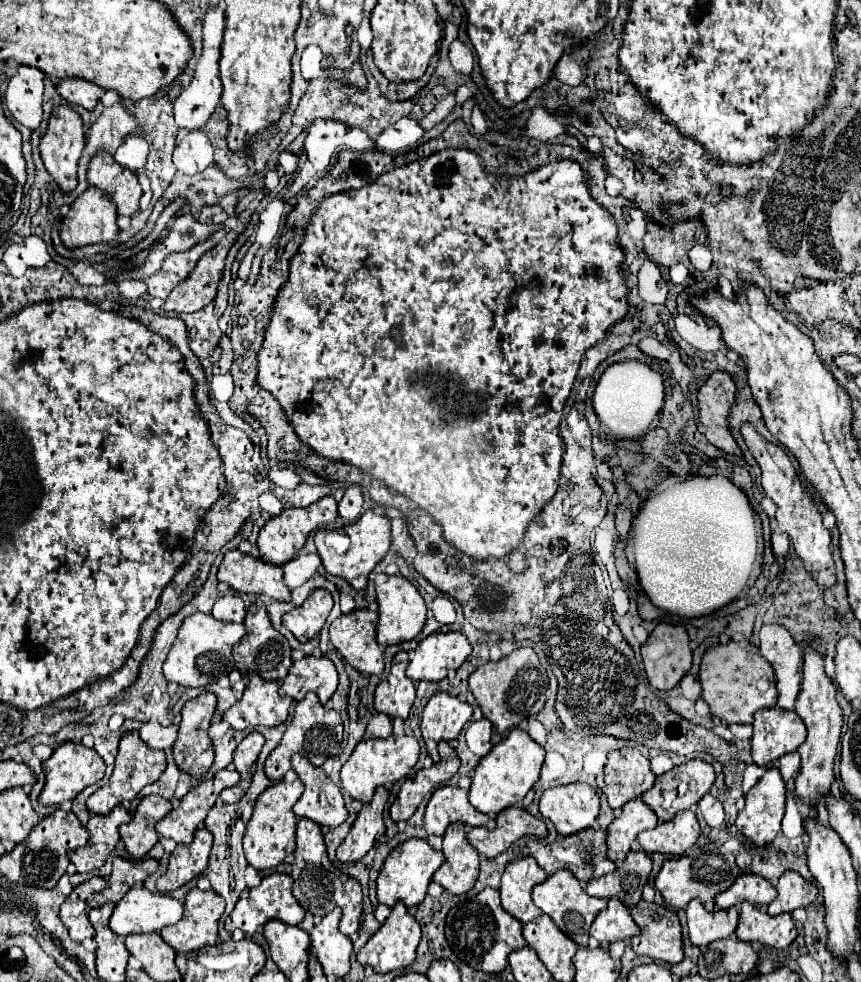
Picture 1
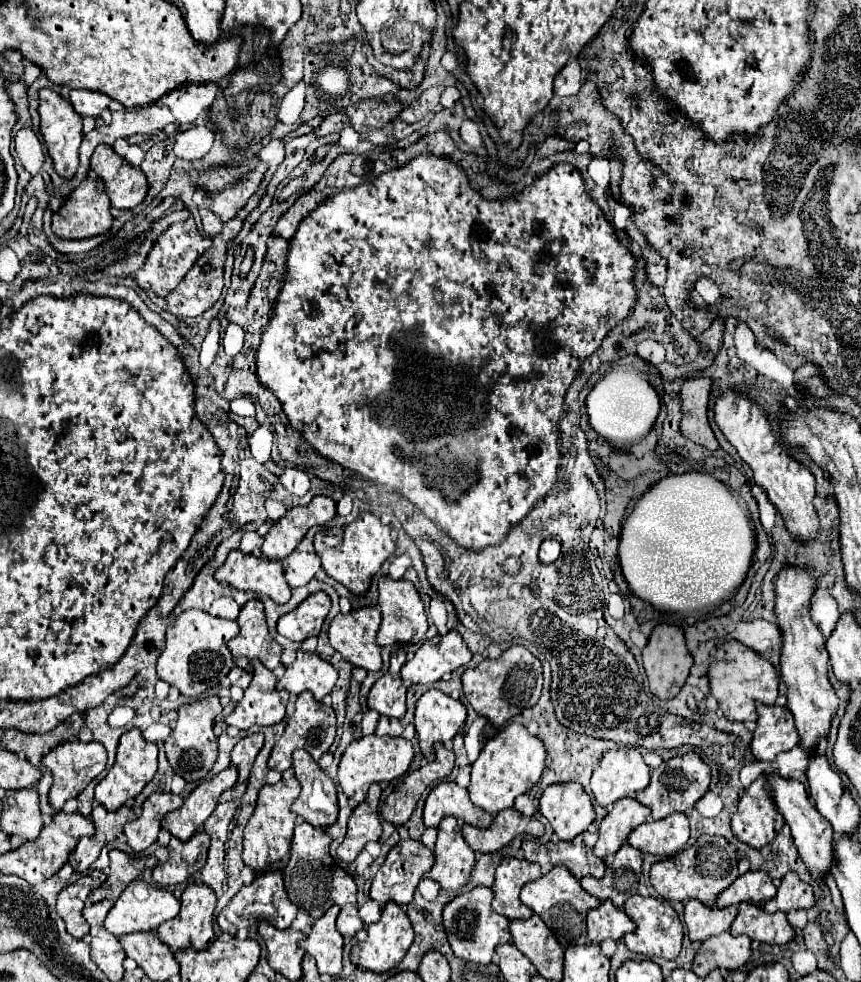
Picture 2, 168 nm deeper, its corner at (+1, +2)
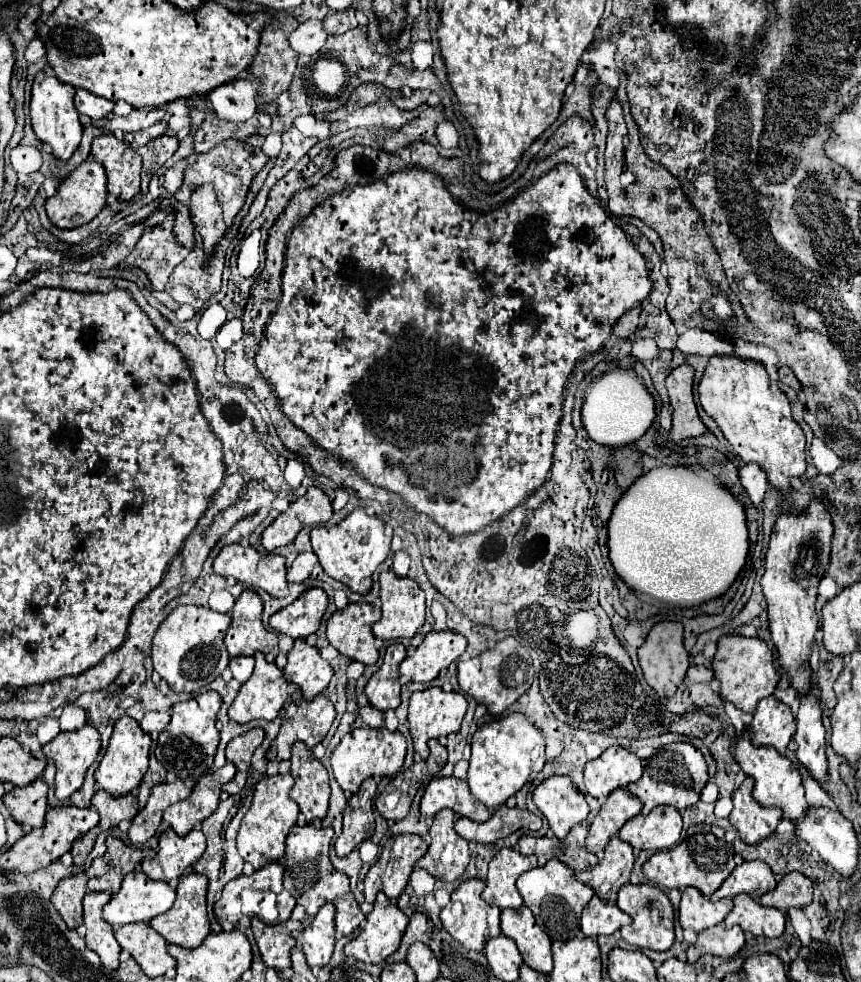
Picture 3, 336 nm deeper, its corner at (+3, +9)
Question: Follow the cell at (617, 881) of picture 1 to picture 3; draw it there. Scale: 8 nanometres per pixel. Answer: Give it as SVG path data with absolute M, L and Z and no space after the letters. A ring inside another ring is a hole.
M613 836L605 848L603 860L595 868L575 872L575 878L591 886L603 902L615 904L619 888L629 882L633 862L633 846L629 842L623 842L619 836Z

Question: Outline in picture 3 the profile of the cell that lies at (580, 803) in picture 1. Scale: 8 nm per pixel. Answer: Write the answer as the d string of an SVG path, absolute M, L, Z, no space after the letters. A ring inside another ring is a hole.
M551 776L543 780L533 792L533 802L549 820L553 834L561 840L589 814L585 794L567 776Z

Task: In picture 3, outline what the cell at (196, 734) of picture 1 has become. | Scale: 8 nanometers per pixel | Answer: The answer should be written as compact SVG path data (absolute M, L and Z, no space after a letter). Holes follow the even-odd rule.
M203 692L191 700L177 702L171 708L171 722L159 734L155 756L165 766L167 772L175 772L177 778L199 780L211 772L215 750L219 744L219 730L215 728L215 716L221 708L221 696L217 692Z

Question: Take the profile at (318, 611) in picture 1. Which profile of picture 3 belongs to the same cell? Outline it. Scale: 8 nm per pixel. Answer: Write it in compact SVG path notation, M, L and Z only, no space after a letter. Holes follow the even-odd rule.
M309 588L293 606L279 610L271 620L269 626L275 632L287 634L291 638L307 638L309 634L319 630L323 612L327 608L327 594L323 588Z

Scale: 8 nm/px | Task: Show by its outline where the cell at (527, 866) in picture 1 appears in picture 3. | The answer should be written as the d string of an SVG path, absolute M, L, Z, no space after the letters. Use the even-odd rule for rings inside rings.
M501 848L489 862L487 888L483 890L483 900L497 908L521 908L523 898L515 888L519 874L537 866L537 858L523 856L513 848Z

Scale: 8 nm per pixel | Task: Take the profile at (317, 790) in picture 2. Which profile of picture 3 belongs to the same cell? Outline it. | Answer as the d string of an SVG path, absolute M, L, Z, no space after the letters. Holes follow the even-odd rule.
M303 742L293 744L291 776L295 778L291 798L299 806L301 814L307 822L323 820L329 810L329 776L325 766Z

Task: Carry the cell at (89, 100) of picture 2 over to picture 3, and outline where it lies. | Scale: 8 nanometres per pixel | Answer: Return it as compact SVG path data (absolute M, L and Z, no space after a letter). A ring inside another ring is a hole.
M77 90L75 92L75 108L79 114L87 114L93 120L105 118L113 110L113 102L107 98L97 98L95 94L89 94L89 90Z

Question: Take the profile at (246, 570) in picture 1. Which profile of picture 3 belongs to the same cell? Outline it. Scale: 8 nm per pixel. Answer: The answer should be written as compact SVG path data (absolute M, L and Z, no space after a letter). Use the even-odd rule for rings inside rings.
M223 546L213 562L219 576L233 576L237 582L257 586L275 598L287 596L285 558L279 554L259 554L253 546Z

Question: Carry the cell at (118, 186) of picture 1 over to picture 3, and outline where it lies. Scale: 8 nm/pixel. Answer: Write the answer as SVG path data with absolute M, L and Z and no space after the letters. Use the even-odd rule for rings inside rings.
M101 134L93 140L91 156L107 172L107 190L119 200L131 200L141 190L141 156L117 140L113 134Z

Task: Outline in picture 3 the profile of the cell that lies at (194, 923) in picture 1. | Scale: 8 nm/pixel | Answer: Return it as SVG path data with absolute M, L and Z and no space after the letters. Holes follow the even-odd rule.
M197 872L183 876L177 886L177 900L173 908L167 910L165 914L155 916L151 920L151 928L155 928L169 944L177 944L183 948L197 948L211 932L211 924L207 916L207 878Z

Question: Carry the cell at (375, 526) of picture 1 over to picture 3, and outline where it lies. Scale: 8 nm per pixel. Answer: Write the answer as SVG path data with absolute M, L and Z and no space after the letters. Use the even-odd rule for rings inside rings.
M355 508L345 520L335 526L315 526L311 530L311 544L327 576L343 582L353 592L365 594L371 588L373 572L389 554L391 536L385 534L383 520L379 520L377 516L369 516L363 508Z

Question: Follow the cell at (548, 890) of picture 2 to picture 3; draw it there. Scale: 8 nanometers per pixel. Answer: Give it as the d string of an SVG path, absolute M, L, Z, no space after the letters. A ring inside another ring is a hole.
M551 858L545 866L537 866L533 870L527 870L517 880L517 890L525 900L525 906L535 914L537 922L543 926L543 930L549 934L551 940L571 940L581 934L581 912L587 906L587 902L593 898L593 888L581 884L573 870L565 866L561 860Z

